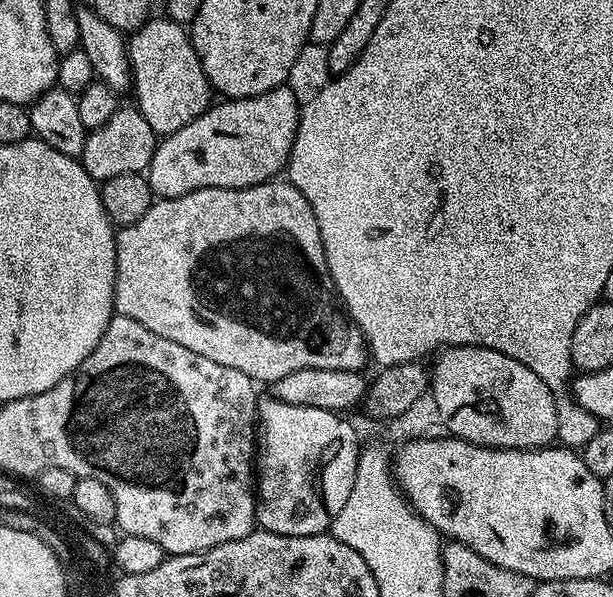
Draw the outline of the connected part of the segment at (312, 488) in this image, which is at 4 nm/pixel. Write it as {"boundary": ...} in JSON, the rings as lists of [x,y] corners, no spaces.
{"boundary":[[[272,397],[262,398],[257,404],[257,417],[255,427],[255,495],[259,500],[257,503],[257,518],[255,520],[256,526],[263,531],[270,531],[276,535],[323,535],[326,534],[333,526],[333,518],[339,513],[339,509],[343,509],[343,504],[347,501],[347,497],[351,497],[351,485],[355,485],[355,469],[357,468],[357,456],[359,454],[359,442],[357,443],[357,431],[348,423],[348,418],[342,417],[336,411],[328,411],[327,409],[315,409],[307,405],[287,405],[283,401],[274,399]]]}

